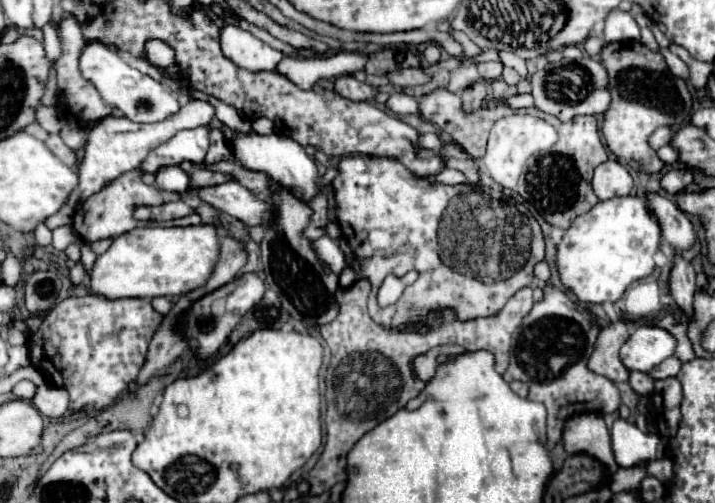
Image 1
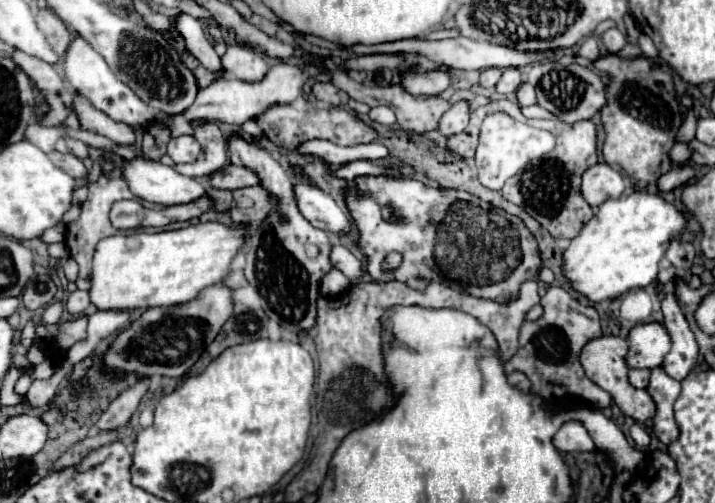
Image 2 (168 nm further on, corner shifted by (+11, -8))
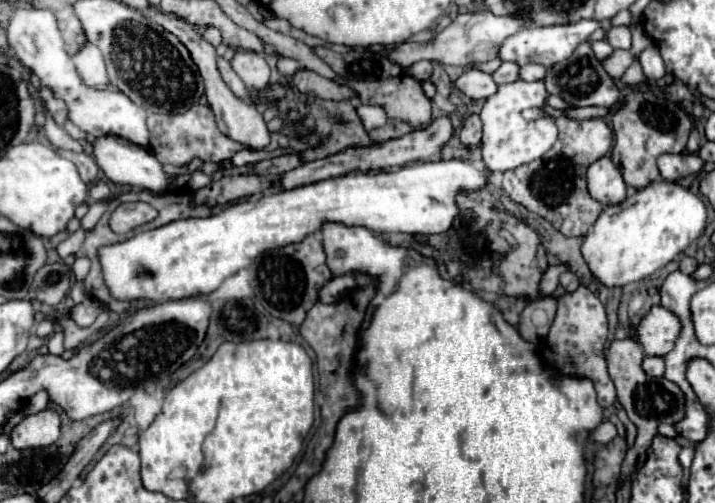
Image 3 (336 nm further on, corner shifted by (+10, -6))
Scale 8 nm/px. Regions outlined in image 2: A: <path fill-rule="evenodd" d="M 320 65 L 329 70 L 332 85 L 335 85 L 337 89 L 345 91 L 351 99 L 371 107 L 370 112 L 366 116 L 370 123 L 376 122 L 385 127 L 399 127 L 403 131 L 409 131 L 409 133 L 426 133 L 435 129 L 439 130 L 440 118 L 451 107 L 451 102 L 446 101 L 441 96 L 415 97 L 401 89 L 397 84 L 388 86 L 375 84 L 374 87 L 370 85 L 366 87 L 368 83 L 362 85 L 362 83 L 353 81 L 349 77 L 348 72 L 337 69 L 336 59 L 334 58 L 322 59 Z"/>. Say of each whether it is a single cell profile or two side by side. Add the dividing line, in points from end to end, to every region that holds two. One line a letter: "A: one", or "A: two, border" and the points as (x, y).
A: two, border (371, 108), (377, 105), (388, 106), (395, 115), (396, 126)

